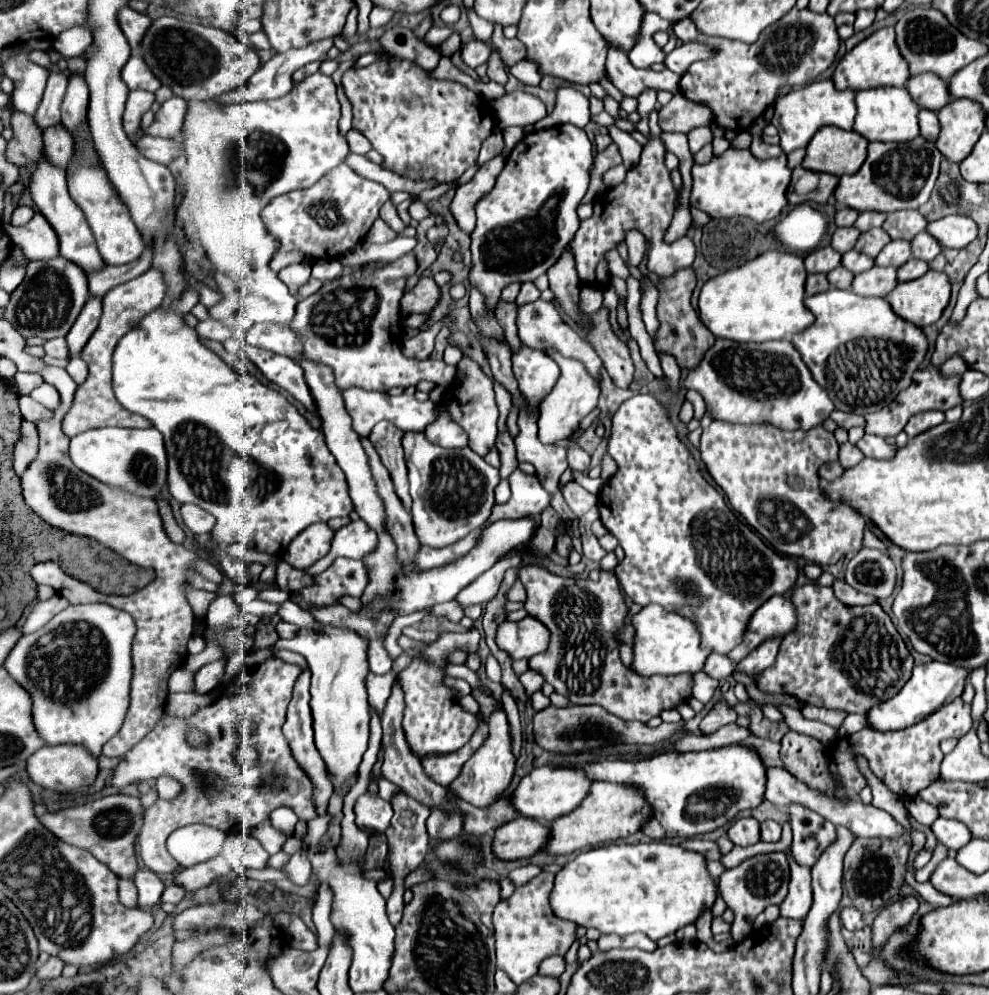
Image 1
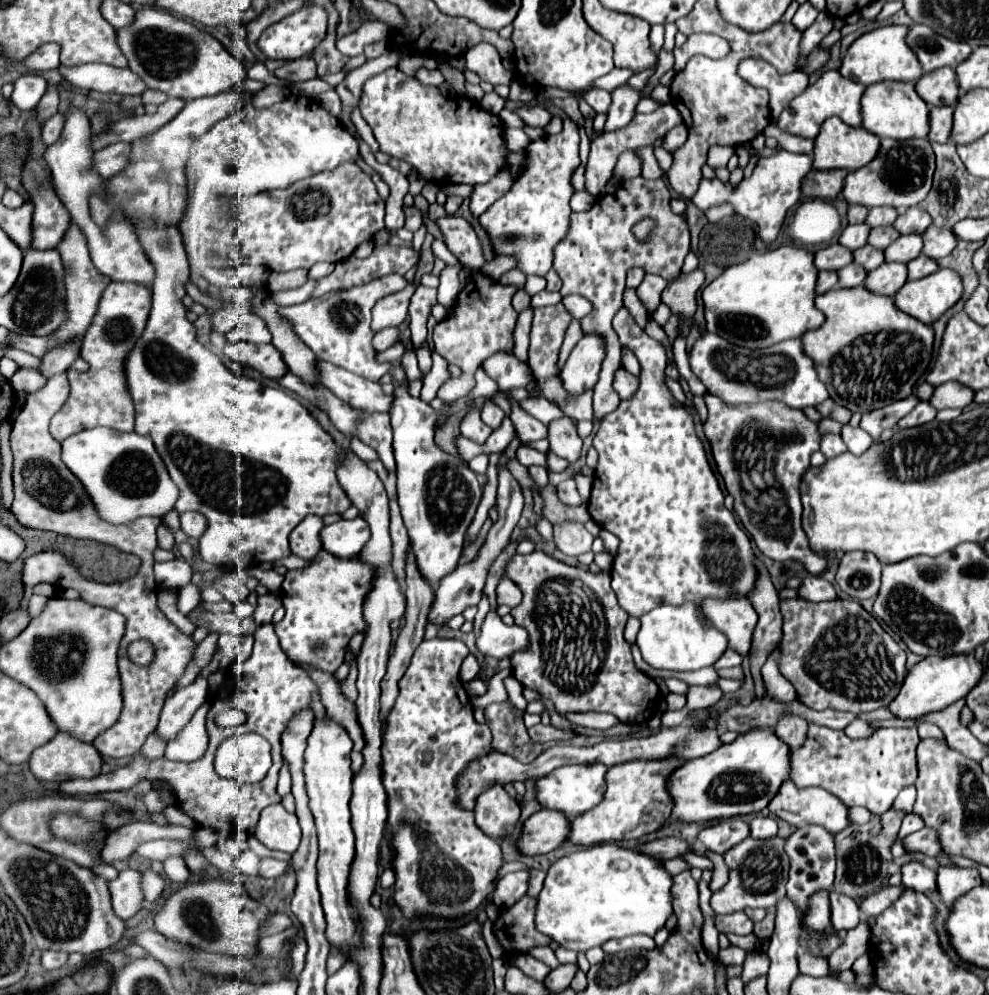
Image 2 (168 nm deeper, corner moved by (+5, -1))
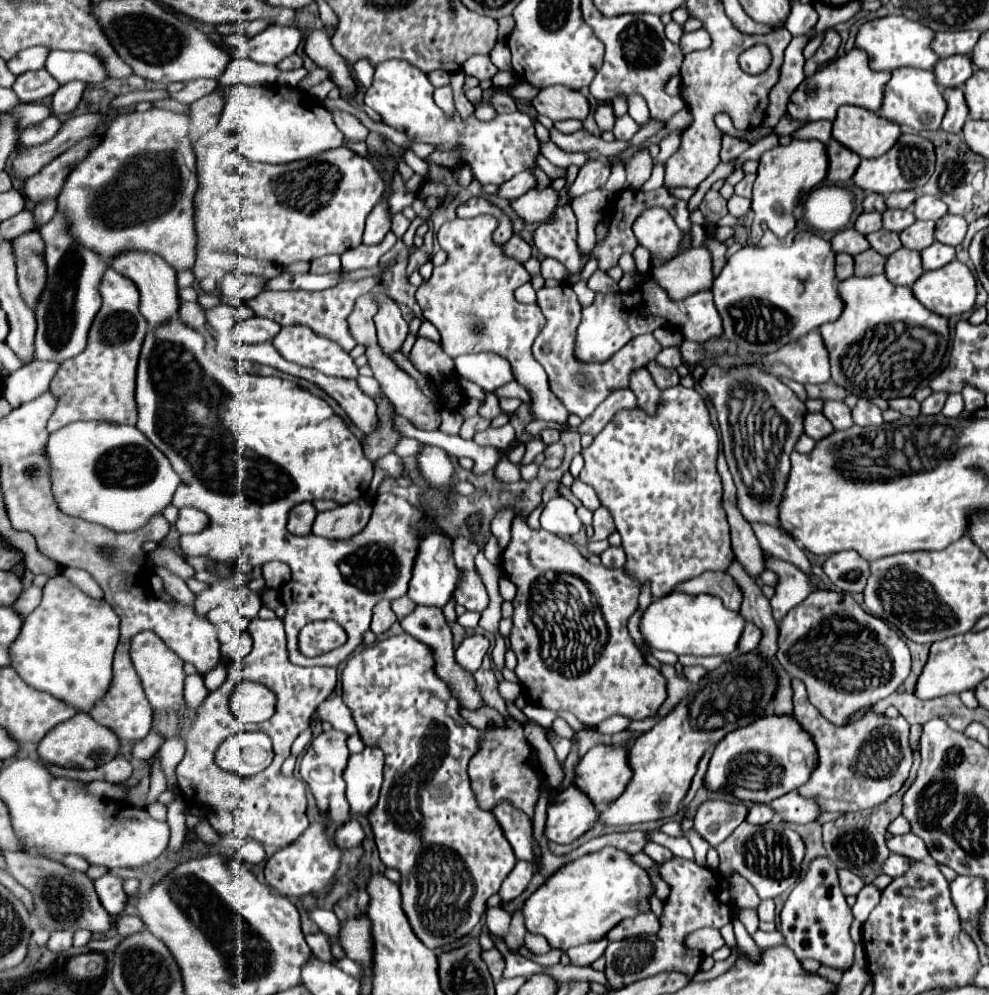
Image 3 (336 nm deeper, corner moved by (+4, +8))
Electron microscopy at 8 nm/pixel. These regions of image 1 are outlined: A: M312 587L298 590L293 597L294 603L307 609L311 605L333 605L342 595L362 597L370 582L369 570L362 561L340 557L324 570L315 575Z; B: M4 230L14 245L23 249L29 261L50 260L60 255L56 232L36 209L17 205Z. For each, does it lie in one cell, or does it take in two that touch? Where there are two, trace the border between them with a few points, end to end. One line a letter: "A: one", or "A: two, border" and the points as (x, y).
A: one
B: two, border (36, 211), (24, 225), (9, 224)

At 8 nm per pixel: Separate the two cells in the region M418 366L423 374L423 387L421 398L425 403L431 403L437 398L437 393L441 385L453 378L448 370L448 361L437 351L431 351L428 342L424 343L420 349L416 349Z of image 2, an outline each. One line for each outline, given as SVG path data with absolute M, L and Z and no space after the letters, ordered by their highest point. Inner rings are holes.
M428 342L424 343L420 349L416 349L416 357L418 360L418 366L421 370L422 376L425 377L432 369L432 353Z
M431 351L432 369L423 377L423 387L421 389L421 398L425 403L431 403L434 398L437 398L437 393L441 385L444 385L447 380L453 378L448 370L448 361L437 351Z

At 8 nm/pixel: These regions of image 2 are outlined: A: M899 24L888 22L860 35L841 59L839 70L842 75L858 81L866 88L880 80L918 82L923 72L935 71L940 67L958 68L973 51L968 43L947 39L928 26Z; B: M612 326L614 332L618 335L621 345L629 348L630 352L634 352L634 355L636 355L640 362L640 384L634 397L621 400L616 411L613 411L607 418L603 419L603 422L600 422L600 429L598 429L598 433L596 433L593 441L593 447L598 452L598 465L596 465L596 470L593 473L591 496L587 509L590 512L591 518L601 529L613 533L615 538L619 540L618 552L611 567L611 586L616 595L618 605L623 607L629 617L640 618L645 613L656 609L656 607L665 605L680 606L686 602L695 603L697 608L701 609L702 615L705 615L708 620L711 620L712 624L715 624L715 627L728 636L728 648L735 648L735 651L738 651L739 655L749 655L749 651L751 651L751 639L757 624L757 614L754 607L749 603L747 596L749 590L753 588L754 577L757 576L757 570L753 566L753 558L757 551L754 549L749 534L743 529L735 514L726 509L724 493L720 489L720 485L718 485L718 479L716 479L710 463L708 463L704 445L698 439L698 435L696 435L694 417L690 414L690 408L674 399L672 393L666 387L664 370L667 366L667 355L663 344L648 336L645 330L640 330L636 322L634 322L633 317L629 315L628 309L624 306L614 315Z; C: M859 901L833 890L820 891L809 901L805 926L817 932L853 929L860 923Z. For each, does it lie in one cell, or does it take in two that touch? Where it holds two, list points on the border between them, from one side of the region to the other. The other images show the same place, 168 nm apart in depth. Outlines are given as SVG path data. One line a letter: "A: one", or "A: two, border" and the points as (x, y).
A: two, border (909, 25), (905, 41), (915, 54), (923, 71)
B: two, border (746, 597), (743, 595), (735, 595), (729, 598), (707, 597), (700, 602), (701, 609)
C: two, border (829, 892), (828, 902), (832, 928)

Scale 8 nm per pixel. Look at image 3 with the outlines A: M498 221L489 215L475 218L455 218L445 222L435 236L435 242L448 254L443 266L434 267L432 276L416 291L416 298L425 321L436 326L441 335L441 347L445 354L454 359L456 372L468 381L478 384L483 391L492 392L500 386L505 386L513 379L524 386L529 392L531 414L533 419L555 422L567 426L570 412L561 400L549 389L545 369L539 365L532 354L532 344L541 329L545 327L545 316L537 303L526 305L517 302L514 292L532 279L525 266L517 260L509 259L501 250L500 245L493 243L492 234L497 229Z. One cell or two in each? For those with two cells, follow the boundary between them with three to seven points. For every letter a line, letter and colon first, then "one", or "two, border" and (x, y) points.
A: two, border (454, 359), (459, 355), (468, 353), (483, 351), (498, 353), (511, 366), (514, 378)

